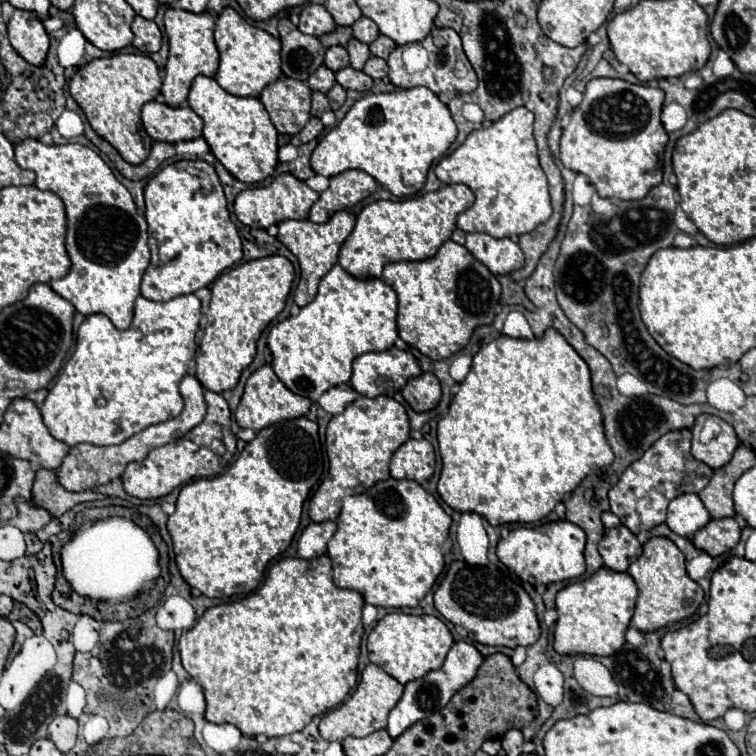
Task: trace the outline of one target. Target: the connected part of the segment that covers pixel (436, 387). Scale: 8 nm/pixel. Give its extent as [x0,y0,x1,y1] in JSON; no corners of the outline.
[402,372,440,412]

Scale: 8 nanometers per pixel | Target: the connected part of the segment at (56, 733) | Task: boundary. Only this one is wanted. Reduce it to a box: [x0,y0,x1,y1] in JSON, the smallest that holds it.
[48,716,78,754]

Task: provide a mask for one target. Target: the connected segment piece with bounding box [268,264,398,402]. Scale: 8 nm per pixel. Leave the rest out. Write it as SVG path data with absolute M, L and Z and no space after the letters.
M336 264L320 280L316 298L308 306L300 308L298 316L290 316L270 328L268 348L274 358L272 368L274 368L276 376L294 394L306 396L312 402L316 402L332 386L340 386L350 380L354 358L358 358L366 352L382 352L382 350L388 350L394 346L394 340L398 338L396 308L398 308L396 292L382 278L356 278L356 276L344 272L340 264Z

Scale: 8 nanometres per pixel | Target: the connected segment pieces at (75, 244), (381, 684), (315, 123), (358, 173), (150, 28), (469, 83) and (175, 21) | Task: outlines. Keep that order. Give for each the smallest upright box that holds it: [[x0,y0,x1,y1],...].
[[14,138,150,330],[318,664,404,742],[292,118,324,146],[310,170,376,222],[132,16,162,54],[388,28,478,94],[162,8,218,106]]

